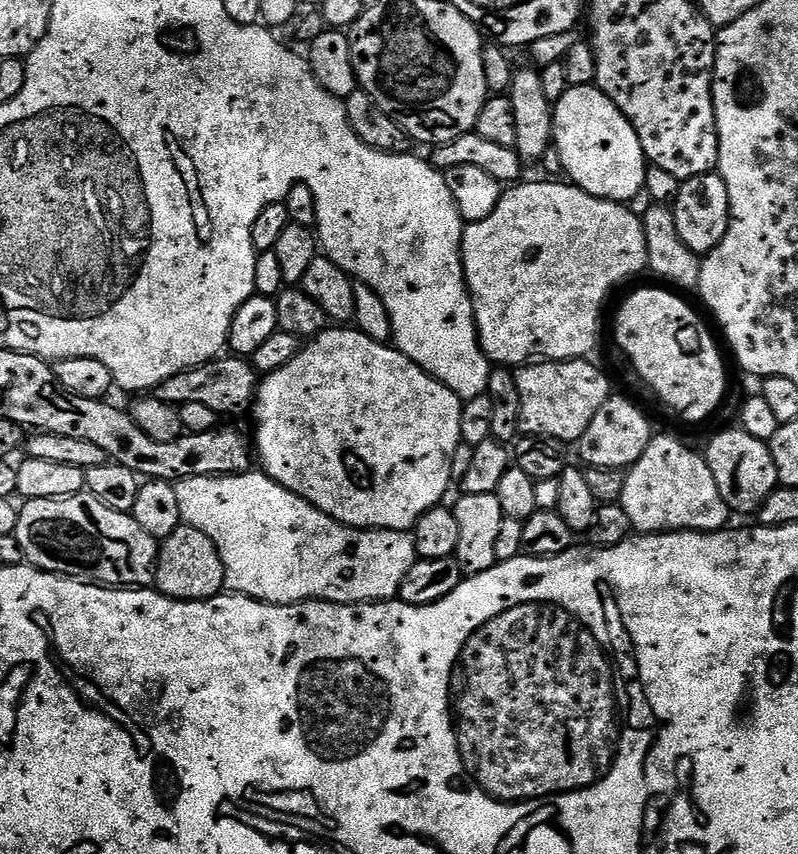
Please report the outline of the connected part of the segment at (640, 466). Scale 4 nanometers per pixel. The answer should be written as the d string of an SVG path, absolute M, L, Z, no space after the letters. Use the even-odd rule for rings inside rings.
M653 435L646 446L642 458L627 469L624 477L624 489L620 505L626 510L633 529L640 534L659 534L661 532L719 532L727 529L730 509L718 494L718 485L714 482L714 474L710 474L710 466L703 455L691 452L680 440L672 436Z

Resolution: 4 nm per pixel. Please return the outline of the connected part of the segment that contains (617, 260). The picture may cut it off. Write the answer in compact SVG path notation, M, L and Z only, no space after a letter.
M540 180L537 184L517 182L505 187L500 193L498 206L494 206L494 214L490 218L482 218L478 222L468 224L462 238L462 262L464 263L464 277L468 283L468 293L474 306L476 329L480 335L480 345L496 366L523 366L537 358L545 361L554 360L583 360L591 357L596 343L600 340L600 315L604 312L604 303L608 300L612 288L619 286L623 280L636 276L640 271L648 268L647 238L644 233L644 222L641 217L631 212L628 206L615 200L603 200L597 196L586 194L571 182L549 182Z

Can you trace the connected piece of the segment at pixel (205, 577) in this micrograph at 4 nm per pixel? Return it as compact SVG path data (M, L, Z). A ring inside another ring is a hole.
M182 522L178 526L178 530L174 530L174 534L170 534L159 545L156 554L154 588L155 591L172 600L209 600L212 596L221 595L225 591L224 567L214 542L210 542L210 538L206 538L206 534L202 534L202 530L194 530L194 526Z

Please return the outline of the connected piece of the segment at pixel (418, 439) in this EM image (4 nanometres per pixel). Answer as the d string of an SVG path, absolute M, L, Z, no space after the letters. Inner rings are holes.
M329 326L324 332L311 337L301 347L300 352L282 370L267 373L259 381L256 398L250 405L252 420L256 423L256 440L254 436L254 452L261 464L263 475L277 480L287 490L302 497L326 515L334 517L338 522L349 524L351 528L370 528L385 532L408 532L415 529L418 518L430 509L437 507L440 500L448 492L448 484L453 483L452 459L454 450L462 443L460 439L460 423L464 405L456 393L450 391L441 380L435 380L428 372L423 372L413 360L406 358L394 346L379 344L366 334L362 334L352 326Z

